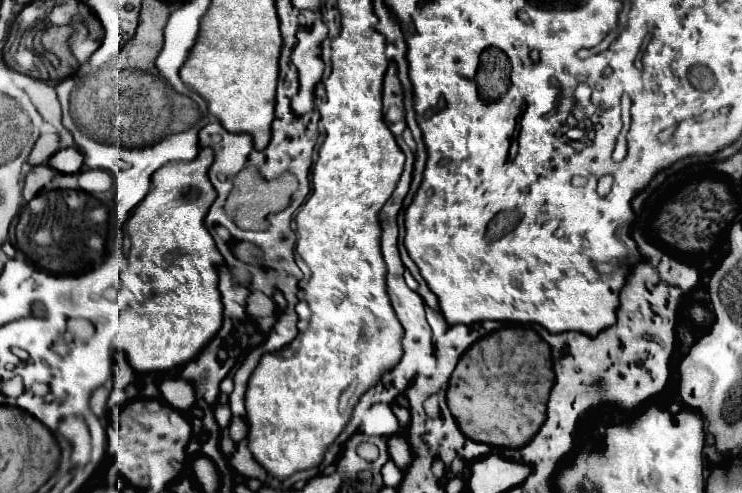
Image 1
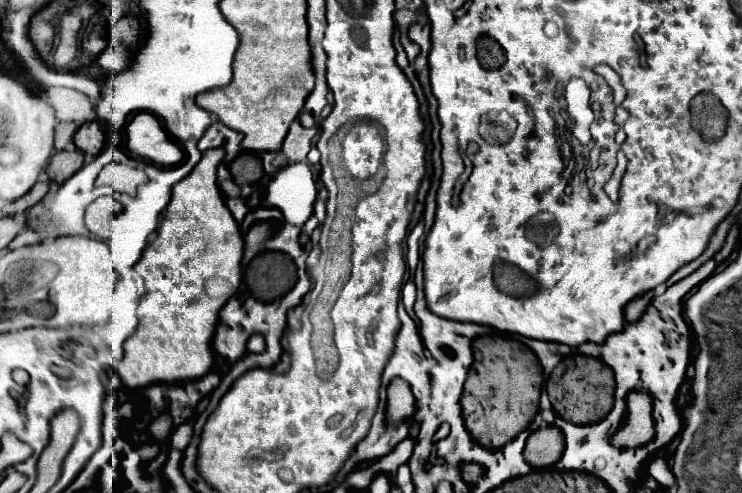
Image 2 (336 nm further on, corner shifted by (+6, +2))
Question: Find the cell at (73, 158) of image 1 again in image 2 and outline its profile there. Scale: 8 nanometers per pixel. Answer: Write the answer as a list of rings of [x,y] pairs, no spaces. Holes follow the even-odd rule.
[[[97,120],[93,122],[85,122],[77,132],[75,132],[75,146],[79,150],[83,150],[89,156],[97,156],[101,154],[101,150],[105,148],[105,128],[101,126]]]

